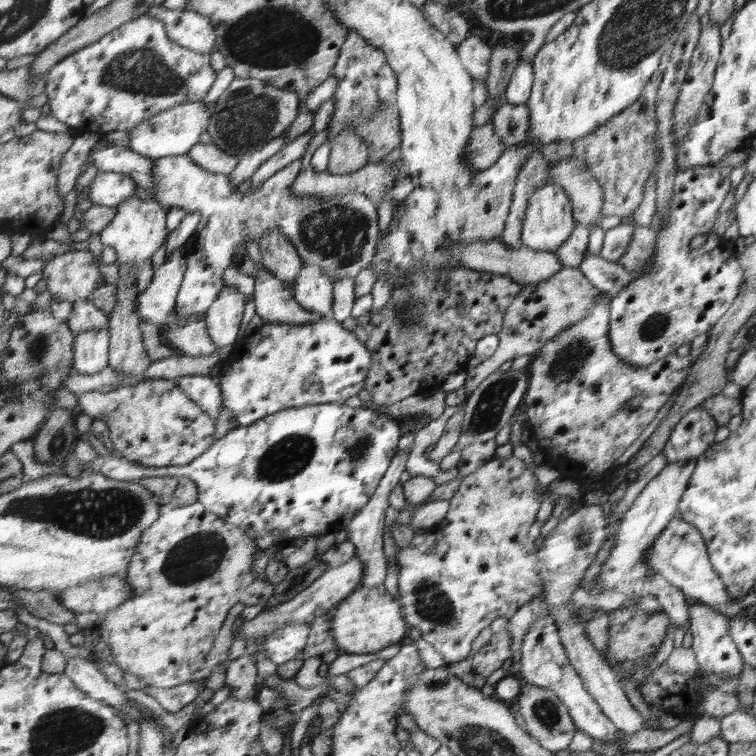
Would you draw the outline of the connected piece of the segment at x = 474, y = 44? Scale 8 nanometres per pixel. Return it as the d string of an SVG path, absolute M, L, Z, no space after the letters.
M468 34L468 37L458 45L458 53L460 54L461 61L465 63L466 68L472 73L474 80L478 80L481 85L489 75L489 64L492 62L492 49L478 36Z

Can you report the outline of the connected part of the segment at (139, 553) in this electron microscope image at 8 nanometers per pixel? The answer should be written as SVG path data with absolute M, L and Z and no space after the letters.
M199 501L190 506L166 508L161 517L141 535L124 579L132 588L127 603L100 616L96 627L101 640L112 650L116 664L135 674L150 688L172 688L190 681L190 676L204 664L206 652L214 644L214 636L222 628L228 610L242 602L245 606L266 606L276 585L256 576L254 559L259 546L244 530L229 524Z

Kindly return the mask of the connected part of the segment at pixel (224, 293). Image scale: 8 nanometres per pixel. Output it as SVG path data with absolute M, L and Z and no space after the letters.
M225 285L204 317L208 333L218 348L228 346L240 332L246 298L235 287Z

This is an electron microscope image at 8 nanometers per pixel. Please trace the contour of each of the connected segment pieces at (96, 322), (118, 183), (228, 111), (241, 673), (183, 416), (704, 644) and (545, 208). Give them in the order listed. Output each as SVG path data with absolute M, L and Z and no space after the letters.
M81 298L73 302L73 311L69 317L71 328L75 336L87 330L108 329L109 316L96 308L91 298Z
M99 172L90 184L90 201L94 205L117 207L135 195L136 183L119 172Z
M237 79L221 97L207 132L220 150L241 158L286 132L301 114L301 104L299 93L286 92L266 80Z
M246 650L227 667L224 686L230 686L232 698L246 700L256 697L254 687L258 673L256 672L255 662L256 657L251 656Z
M148 379L107 393L93 390L75 397L78 411L106 422L119 456L148 467L193 463L217 442L213 417L171 379Z
M704 603L689 606L689 616L692 617L689 632L693 636L691 649L695 652L699 668L718 675L721 679L740 678L742 668L746 667L739 648L729 636L729 617L722 615L718 611L712 611Z
M547 179L546 184L536 189L528 201L521 230L523 246L537 251L556 253L559 247L573 234L575 226L576 217L573 215L573 205L569 199L569 193L566 193L558 183Z

